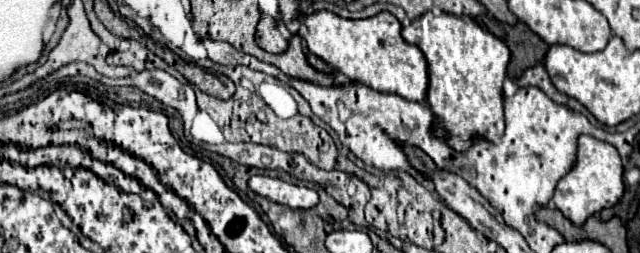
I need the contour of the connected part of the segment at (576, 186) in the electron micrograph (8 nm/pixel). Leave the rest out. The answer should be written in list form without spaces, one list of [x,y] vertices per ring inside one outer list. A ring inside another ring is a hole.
[[[582,135],[578,139],[578,159],[574,169],[562,177],[562,181],[556,185],[552,203],[566,219],[570,219],[574,225],[584,225],[584,221],[608,207],[614,207],[620,197],[624,195],[624,179],[622,179],[622,161],[614,145],[606,141],[598,141],[590,135]]]

